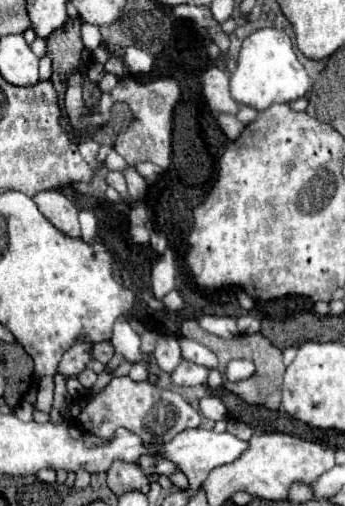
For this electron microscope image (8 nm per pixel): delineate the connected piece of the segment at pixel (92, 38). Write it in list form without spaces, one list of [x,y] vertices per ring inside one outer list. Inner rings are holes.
[[[82,24],[82,40],[84,40],[84,46],[90,50],[90,52],[94,52],[98,46],[100,46],[100,42],[102,42],[102,36],[100,36],[100,28],[98,26],[94,26],[94,24]]]

